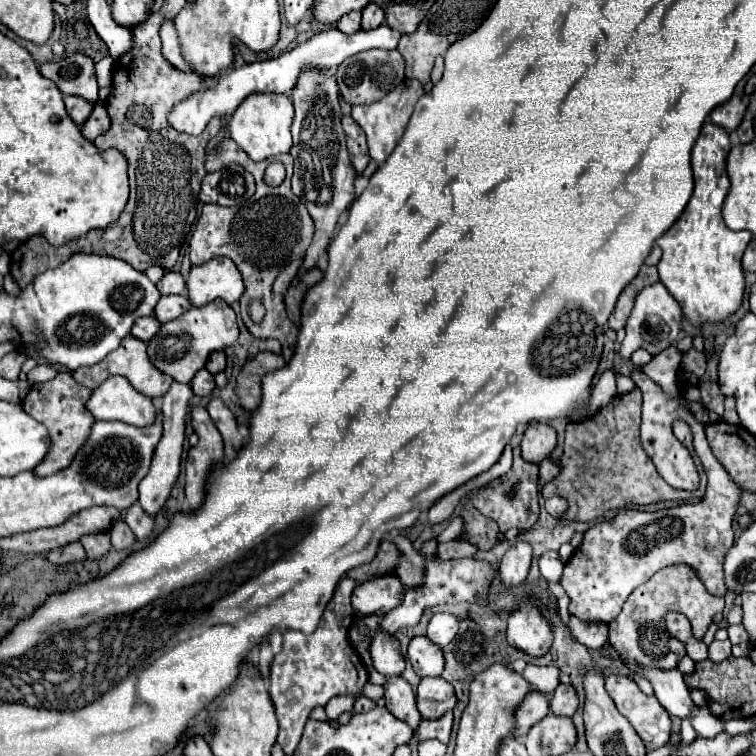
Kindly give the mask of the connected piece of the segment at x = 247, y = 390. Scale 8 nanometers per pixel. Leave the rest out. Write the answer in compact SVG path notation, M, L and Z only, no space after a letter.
M260 351L254 357L250 357L236 377L236 389L234 391L238 395L240 407L246 411L254 411L260 405L262 375L270 373L274 369L280 369L284 365L286 365L286 361L282 359L282 355L268 353L268 351Z

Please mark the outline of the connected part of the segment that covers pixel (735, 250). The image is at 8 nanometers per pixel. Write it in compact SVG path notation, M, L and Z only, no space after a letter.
M706 121L692 149L694 193L676 223L656 239L656 245L662 249L662 259L658 263L660 281L680 303L684 317L694 325L722 321L742 305L744 297L744 271L740 259L752 235L750 231L728 229L722 219L722 205L730 191L726 173L728 151L730 139L726 129Z

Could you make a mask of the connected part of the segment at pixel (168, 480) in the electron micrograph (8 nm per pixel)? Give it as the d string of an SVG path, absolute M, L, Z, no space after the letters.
M172 383L170 389L168 389L168 393L164 395L164 401L162 401L164 435L162 435L156 451L154 451L150 473L140 483L140 505L150 515L156 515L164 507L164 503L170 497L170 491L174 487L174 481L178 479L182 445L184 445L184 421L186 421L186 415L190 411L190 399L192 399L192 395L194 393L190 393L190 385L184 385L184 383Z

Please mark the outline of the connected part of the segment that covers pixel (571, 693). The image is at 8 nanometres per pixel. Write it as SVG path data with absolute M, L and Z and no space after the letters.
M558 685L552 693L550 699L550 711L554 715L564 715L564 717L572 717L578 709L578 697L572 685Z

